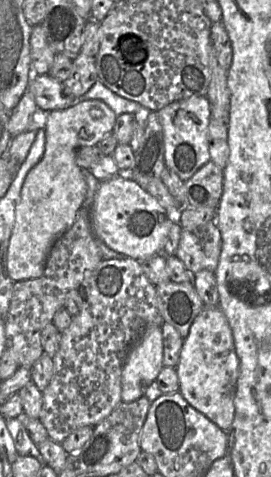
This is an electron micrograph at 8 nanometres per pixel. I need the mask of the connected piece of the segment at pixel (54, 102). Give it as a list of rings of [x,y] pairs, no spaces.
[[[49,75],[34,76],[28,83],[28,89],[38,108],[46,111],[64,110],[79,102],[79,98],[65,95],[62,82]]]

